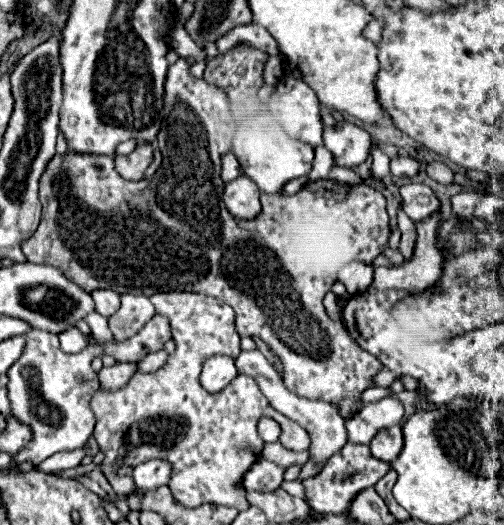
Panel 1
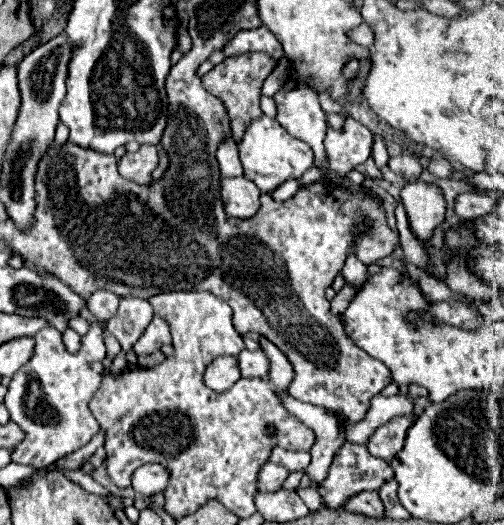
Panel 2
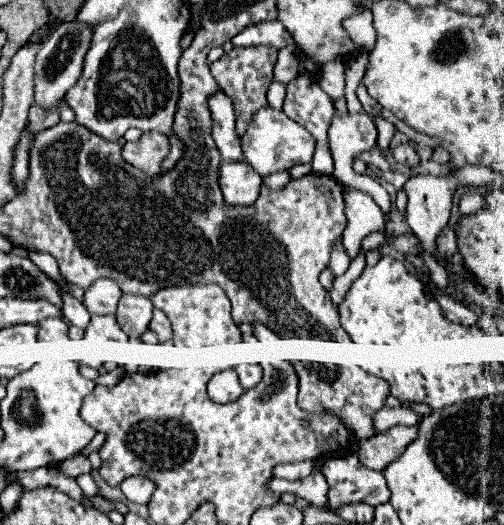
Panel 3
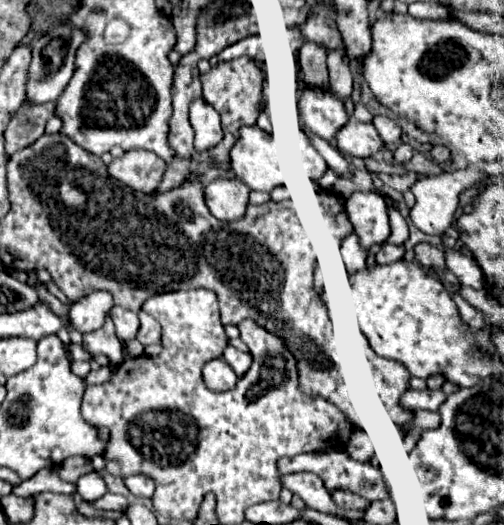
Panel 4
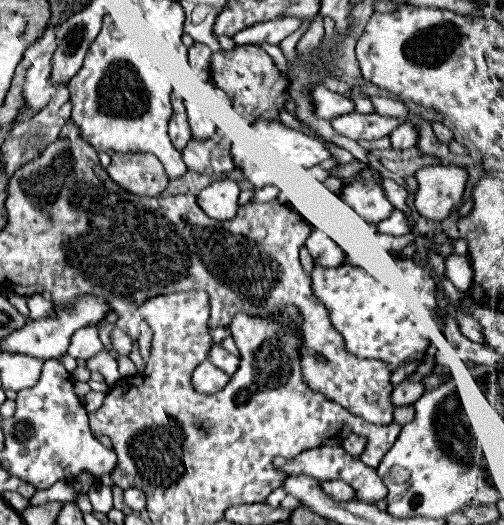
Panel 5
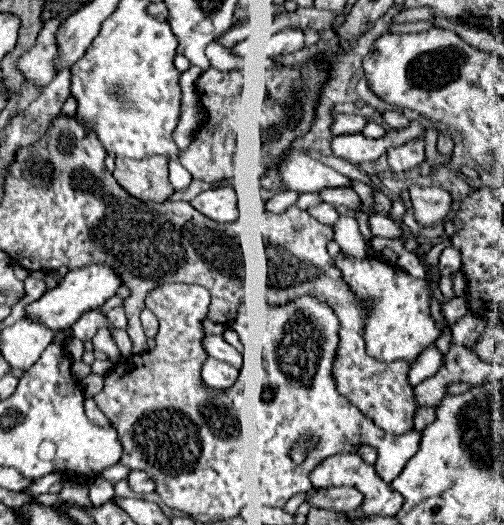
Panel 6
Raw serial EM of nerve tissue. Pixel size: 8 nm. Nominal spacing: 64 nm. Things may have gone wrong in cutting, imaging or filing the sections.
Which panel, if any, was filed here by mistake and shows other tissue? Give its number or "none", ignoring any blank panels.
none

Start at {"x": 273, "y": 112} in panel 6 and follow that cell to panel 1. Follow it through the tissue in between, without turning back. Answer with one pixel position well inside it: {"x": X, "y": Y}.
{"x": 240, "y": 73}

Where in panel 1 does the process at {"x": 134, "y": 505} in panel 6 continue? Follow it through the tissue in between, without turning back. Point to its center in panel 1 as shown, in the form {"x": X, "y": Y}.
{"x": 150, "y": 522}

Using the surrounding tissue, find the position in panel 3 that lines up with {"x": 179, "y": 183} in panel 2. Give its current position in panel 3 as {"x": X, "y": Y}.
{"x": 181, "y": 170}

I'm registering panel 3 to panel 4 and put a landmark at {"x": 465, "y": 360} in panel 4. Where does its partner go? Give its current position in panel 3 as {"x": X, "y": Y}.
{"x": 444, "y": 379}

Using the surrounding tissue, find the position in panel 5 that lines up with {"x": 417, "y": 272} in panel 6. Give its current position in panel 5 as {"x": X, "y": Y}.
{"x": 417, "y": 261}

